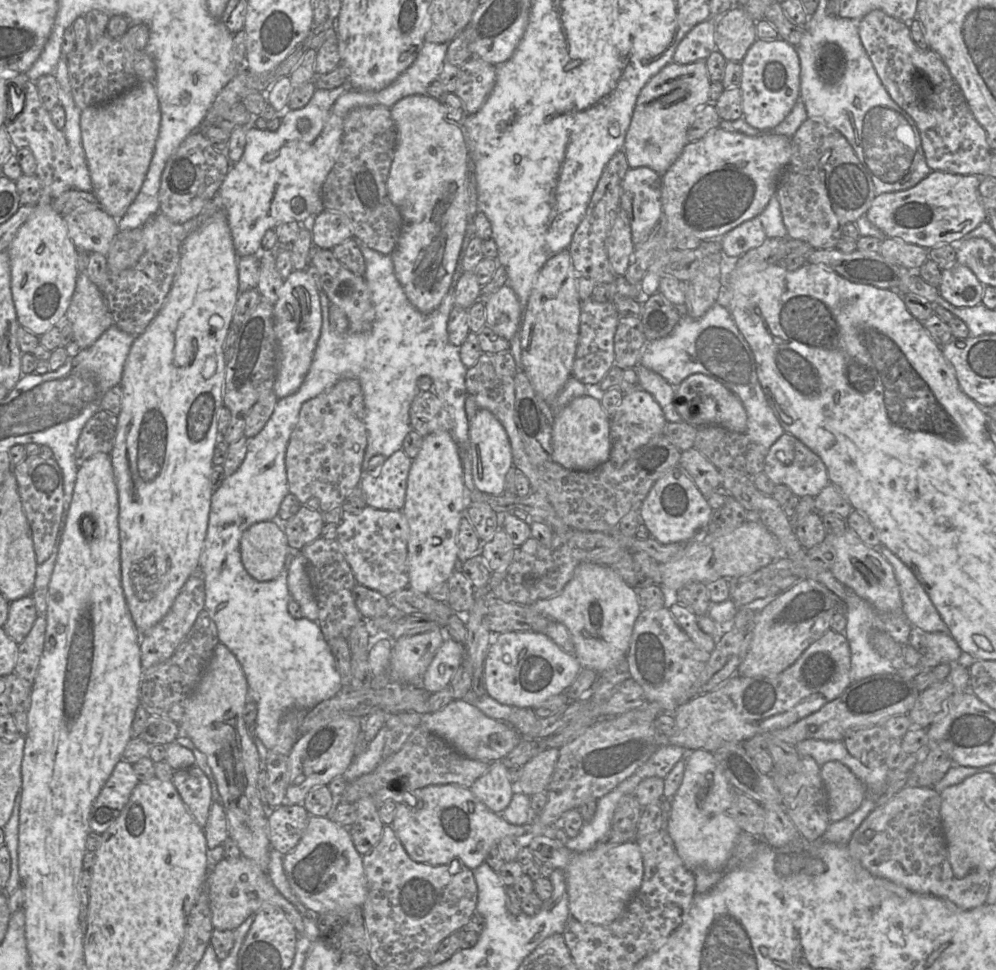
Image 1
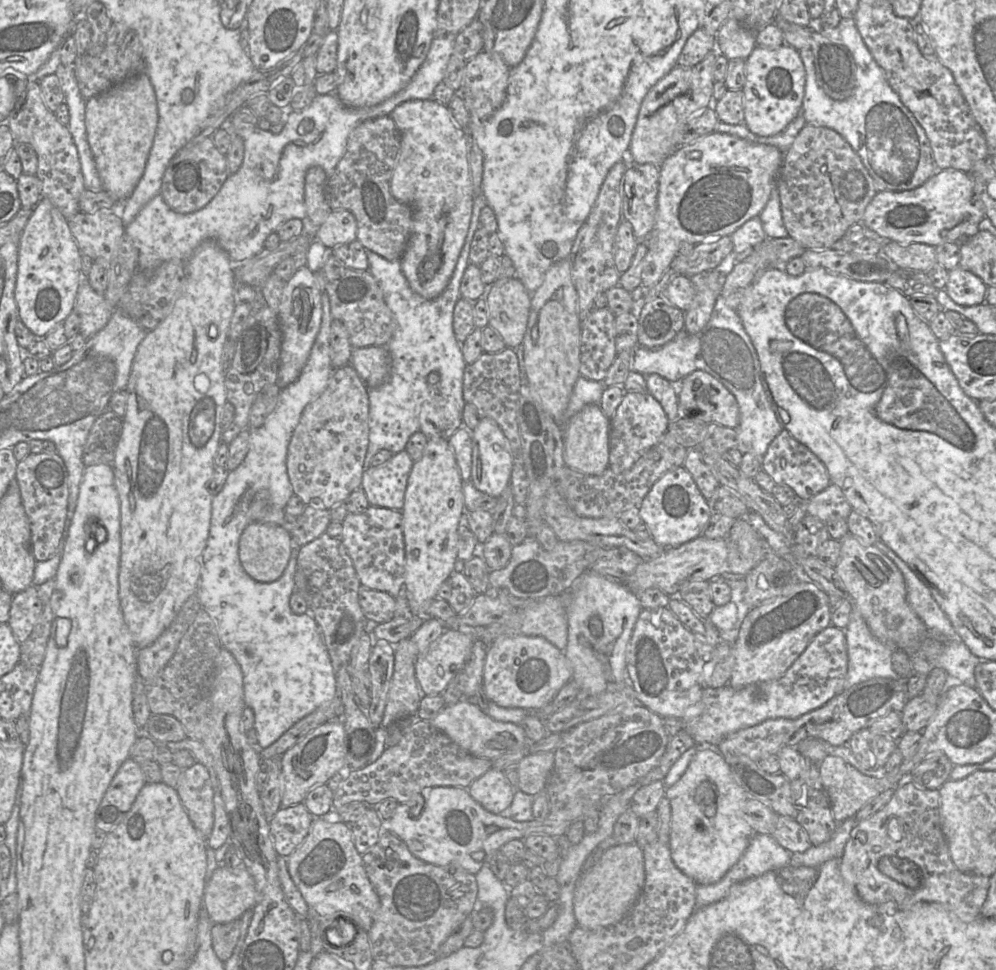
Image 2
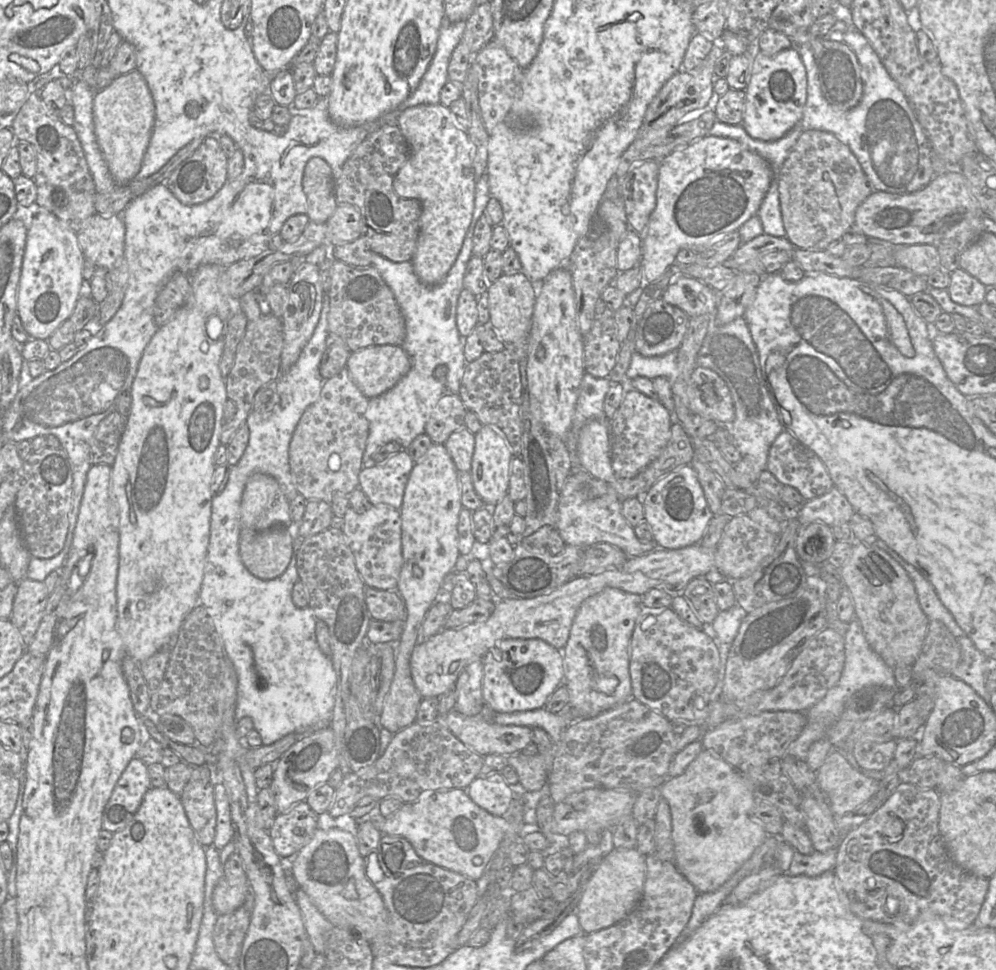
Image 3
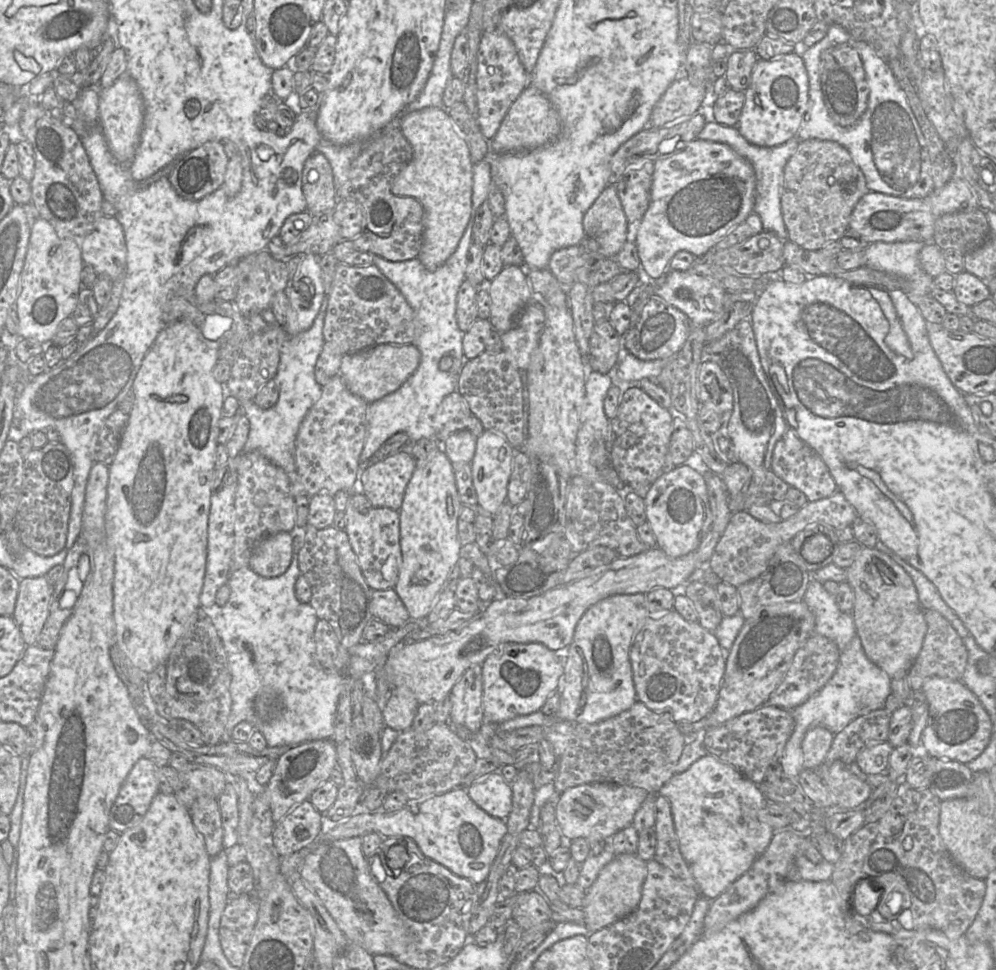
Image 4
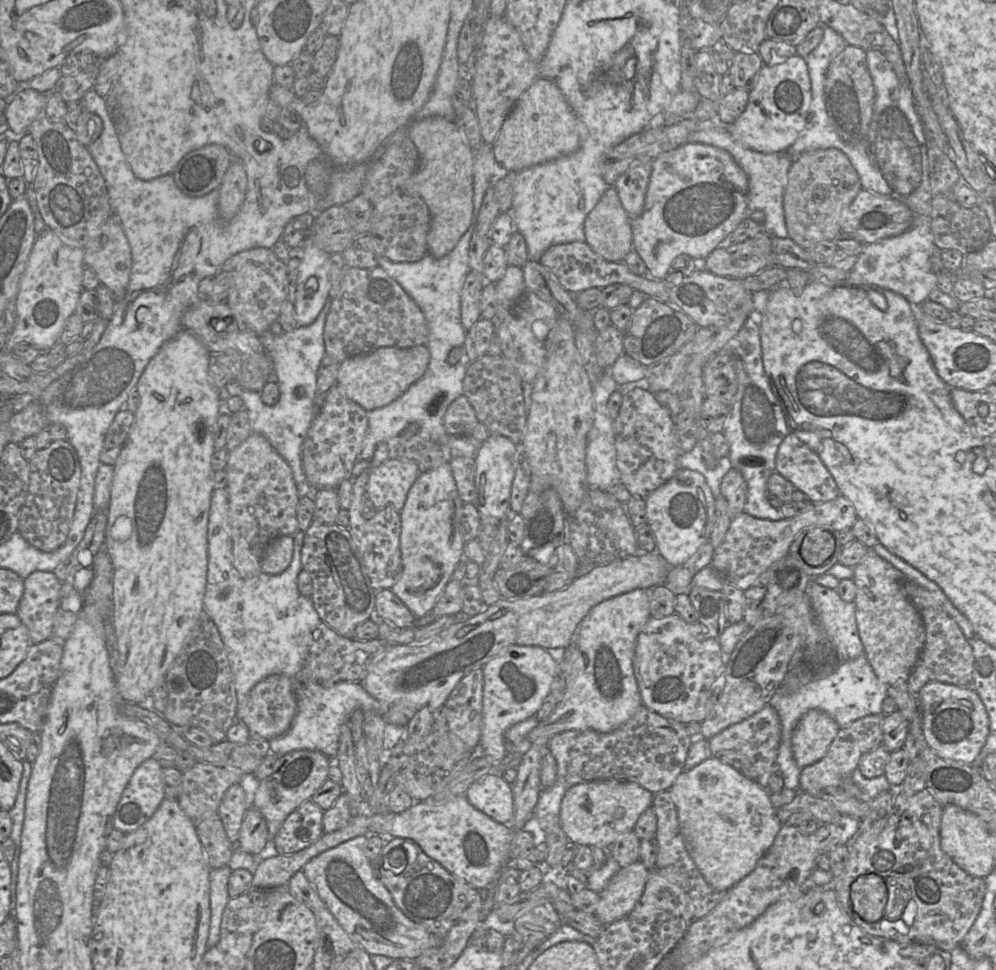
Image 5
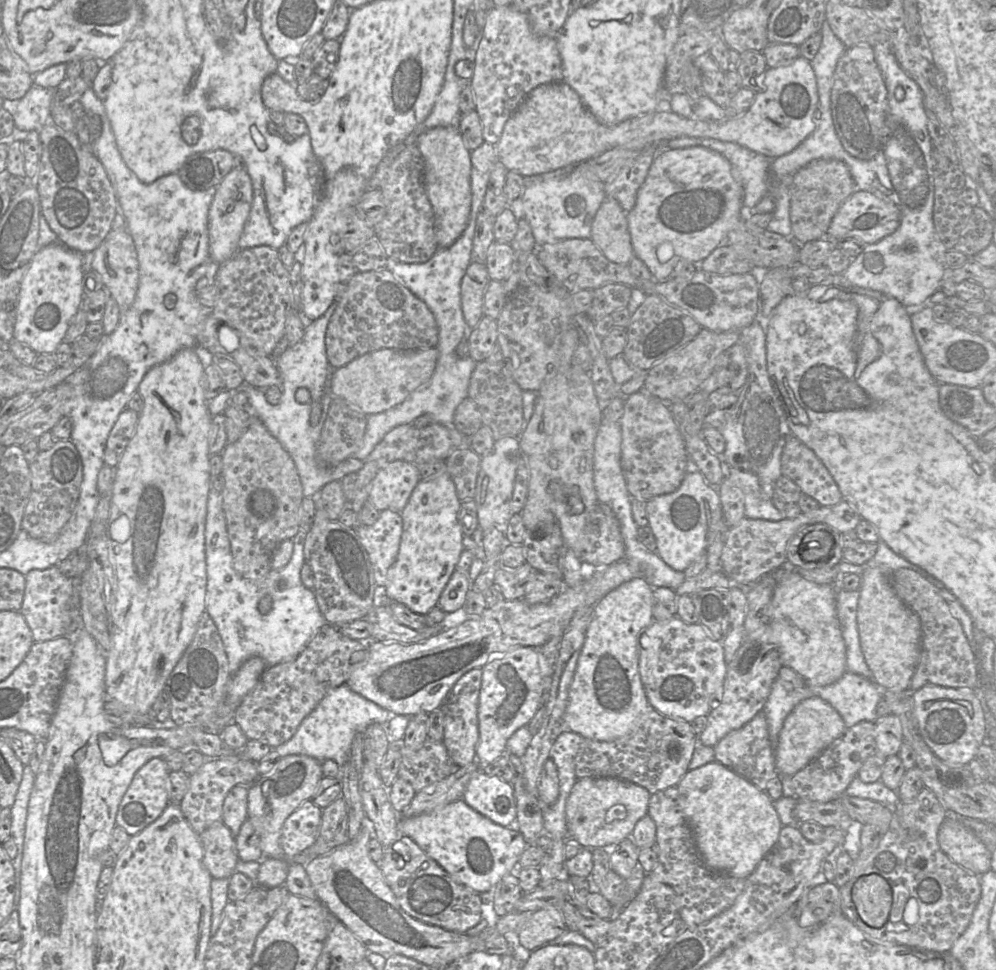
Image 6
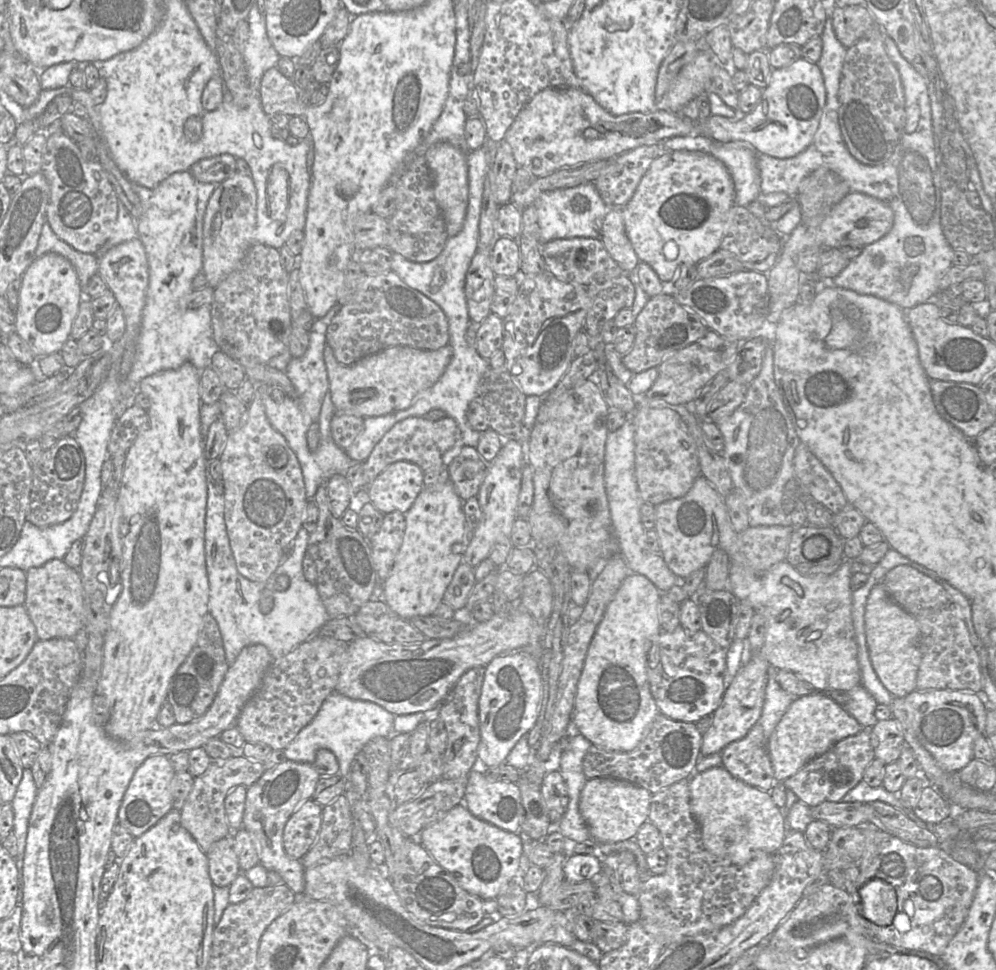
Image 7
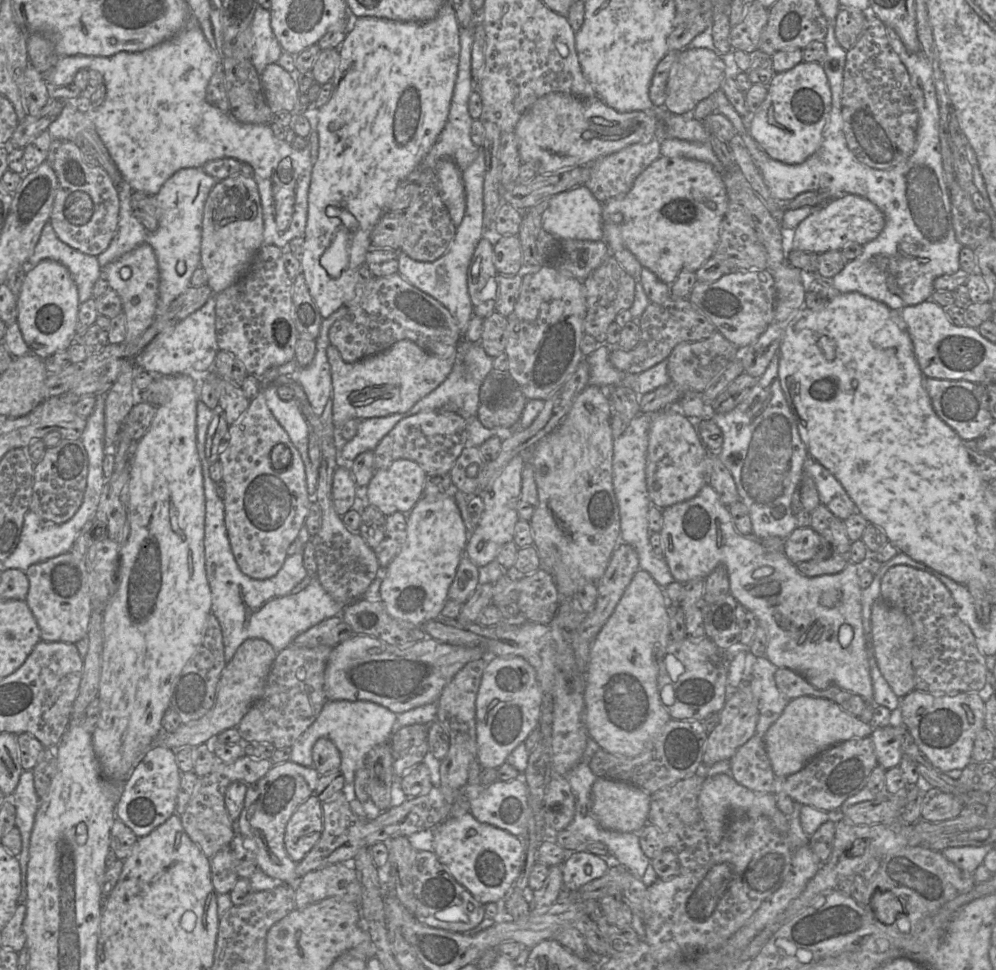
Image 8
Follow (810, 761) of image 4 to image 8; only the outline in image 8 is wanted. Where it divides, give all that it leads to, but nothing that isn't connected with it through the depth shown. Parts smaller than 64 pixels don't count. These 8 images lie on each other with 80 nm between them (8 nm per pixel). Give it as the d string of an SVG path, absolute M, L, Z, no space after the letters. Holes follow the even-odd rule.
M801 696L789 701L781 716L767 730L764 743L775 776L789 776L832 746L852 738L871 736L873 729L871 723L861 721L831 700Z

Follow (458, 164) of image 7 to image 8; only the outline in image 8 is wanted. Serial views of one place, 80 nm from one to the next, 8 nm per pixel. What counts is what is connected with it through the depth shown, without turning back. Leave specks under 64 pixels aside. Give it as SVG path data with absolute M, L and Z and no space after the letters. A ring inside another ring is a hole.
M442 158L435 166L442 198L456 227L462 222L466 211L465 187L462 171L450 158Z

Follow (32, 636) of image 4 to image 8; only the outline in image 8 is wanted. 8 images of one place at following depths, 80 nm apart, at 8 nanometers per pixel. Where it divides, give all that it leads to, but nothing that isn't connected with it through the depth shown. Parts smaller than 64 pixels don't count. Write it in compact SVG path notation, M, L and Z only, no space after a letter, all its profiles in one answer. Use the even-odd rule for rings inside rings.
M67 552L46 561L32 564L25 573L29 580L29 590L25 601L38 623L42 640L75 644L88 635L92 603L84 558L76 558L71 552Z

